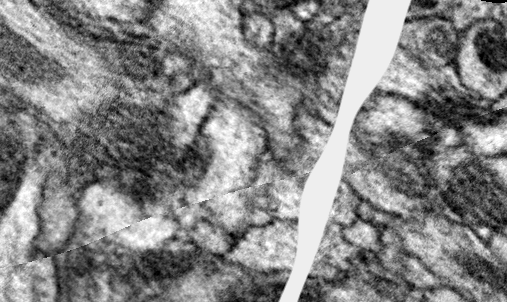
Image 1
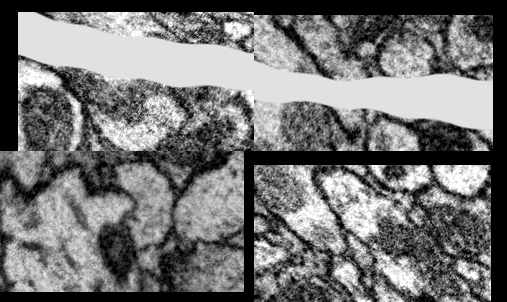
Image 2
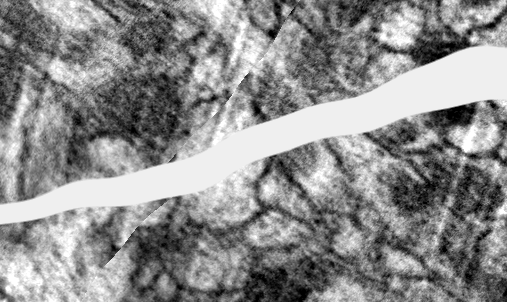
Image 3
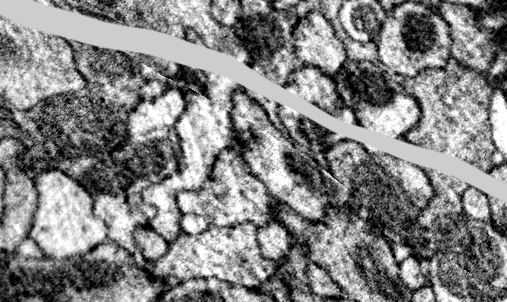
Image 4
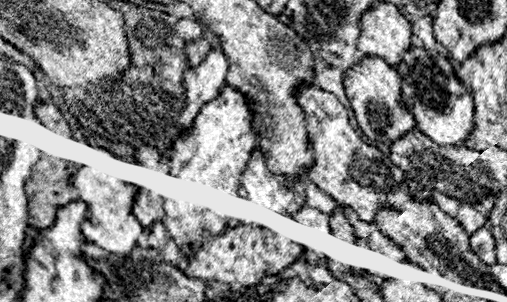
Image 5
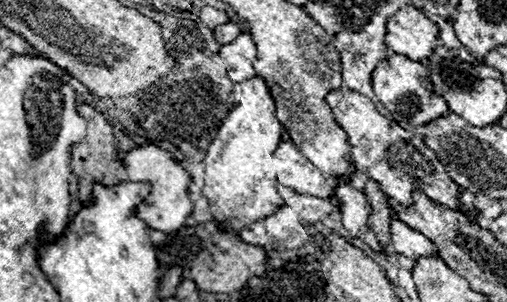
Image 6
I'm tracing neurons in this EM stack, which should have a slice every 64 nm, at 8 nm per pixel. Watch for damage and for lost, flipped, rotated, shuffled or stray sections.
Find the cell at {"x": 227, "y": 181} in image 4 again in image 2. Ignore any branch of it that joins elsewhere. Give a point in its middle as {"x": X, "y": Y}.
{"x": 258, "y": 225}

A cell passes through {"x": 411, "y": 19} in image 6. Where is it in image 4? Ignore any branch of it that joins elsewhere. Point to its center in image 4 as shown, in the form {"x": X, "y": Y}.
{"x": 315, "y": 40}

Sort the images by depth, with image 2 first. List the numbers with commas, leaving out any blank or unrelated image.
2, 3, 6, 5, 1, 4

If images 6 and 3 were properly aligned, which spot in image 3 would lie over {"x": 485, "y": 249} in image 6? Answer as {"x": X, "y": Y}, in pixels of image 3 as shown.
{"x": 469, "y": 265}

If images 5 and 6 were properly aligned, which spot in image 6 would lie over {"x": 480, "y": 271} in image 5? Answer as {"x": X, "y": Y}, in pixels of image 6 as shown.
{"x": 498, "y": 258}

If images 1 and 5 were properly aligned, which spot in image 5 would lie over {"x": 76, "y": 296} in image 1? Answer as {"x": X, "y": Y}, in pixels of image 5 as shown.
{"x": 40, "y": 289}

